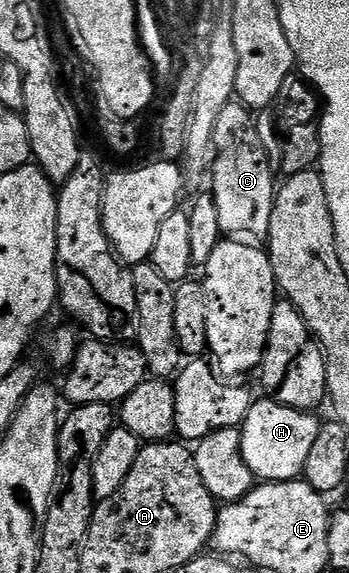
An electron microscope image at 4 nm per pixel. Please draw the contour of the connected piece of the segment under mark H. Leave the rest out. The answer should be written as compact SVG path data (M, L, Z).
M268 398L254 399L239 429L243 462L250 468L253 477L270 484L298 479L307 466L315 438L319 438L322 421L315 417Z

